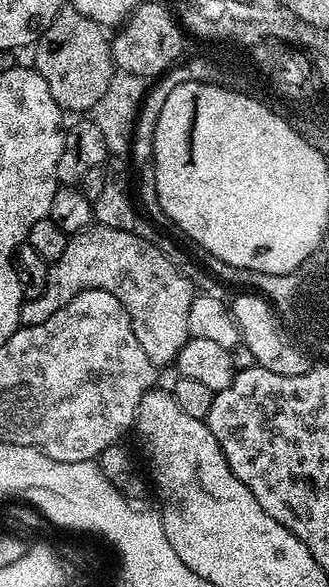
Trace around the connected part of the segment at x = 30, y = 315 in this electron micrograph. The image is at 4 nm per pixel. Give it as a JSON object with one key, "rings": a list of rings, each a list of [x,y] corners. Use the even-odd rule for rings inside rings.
{"rings":[[[92,224],[82,233],[74,233],[68,238],[66,250],[59,259],[51,262],[47,275],[47,287],[38,297],[30,297],[21,302],[21,324],[38,325],[47,323],[55,311],[67,307],[75,295],[88,289],[107,291],[123,303],[127,315],[131,319],[131,327],[135,331],[135,339],[139,339],[139,347],[153,361],[154,366],[172,366],[177,360],[179,351],[189,342],[189,328],[187,315],[191,311],[191,303],[195,296],[193,285],[173,266],[173,261],[157,245],[152,245],[145,237],[140,237],[140,232],[132,229],[116,229],[106,225]]]}

